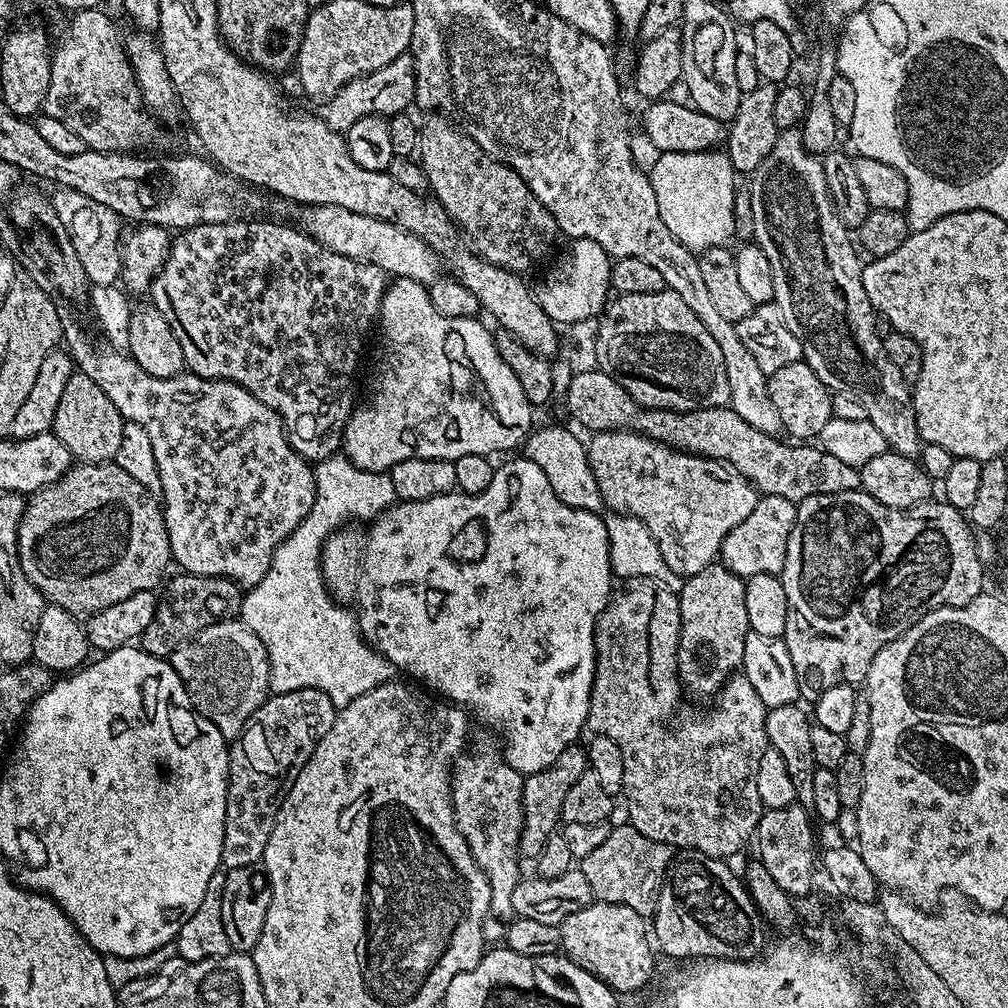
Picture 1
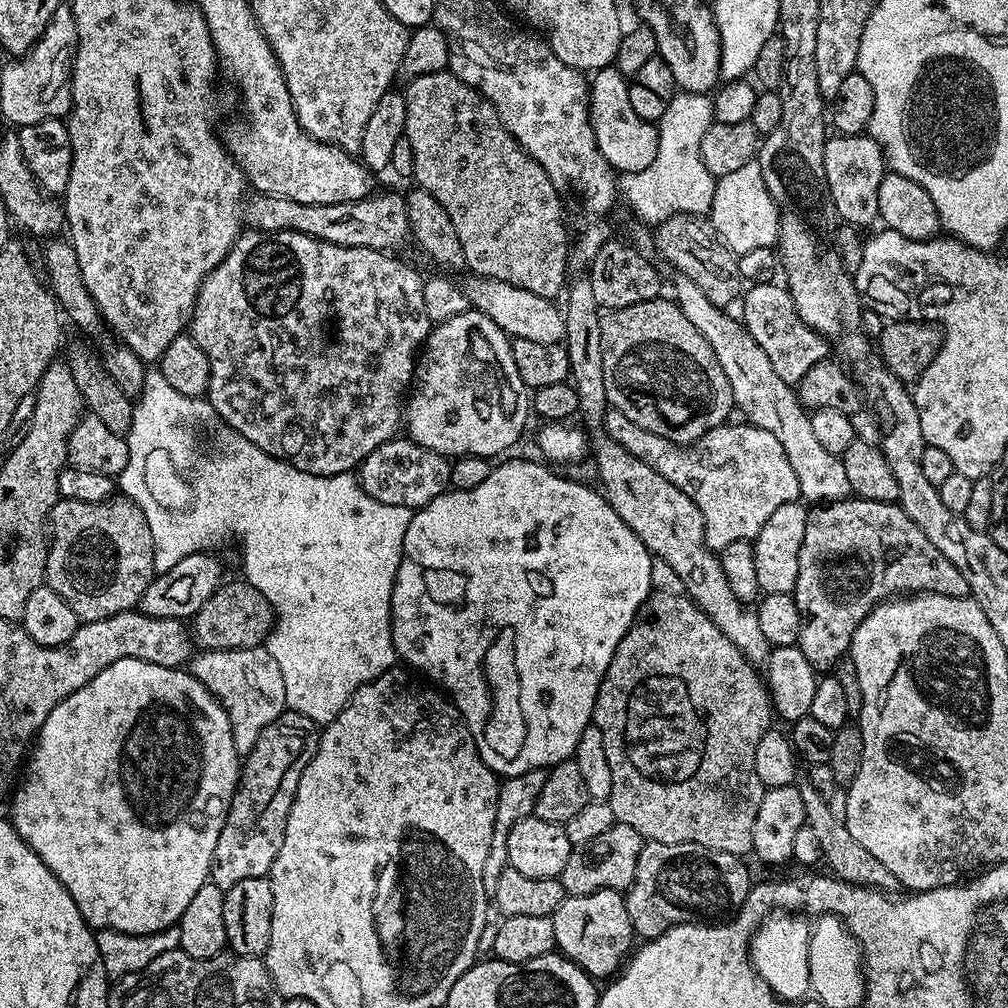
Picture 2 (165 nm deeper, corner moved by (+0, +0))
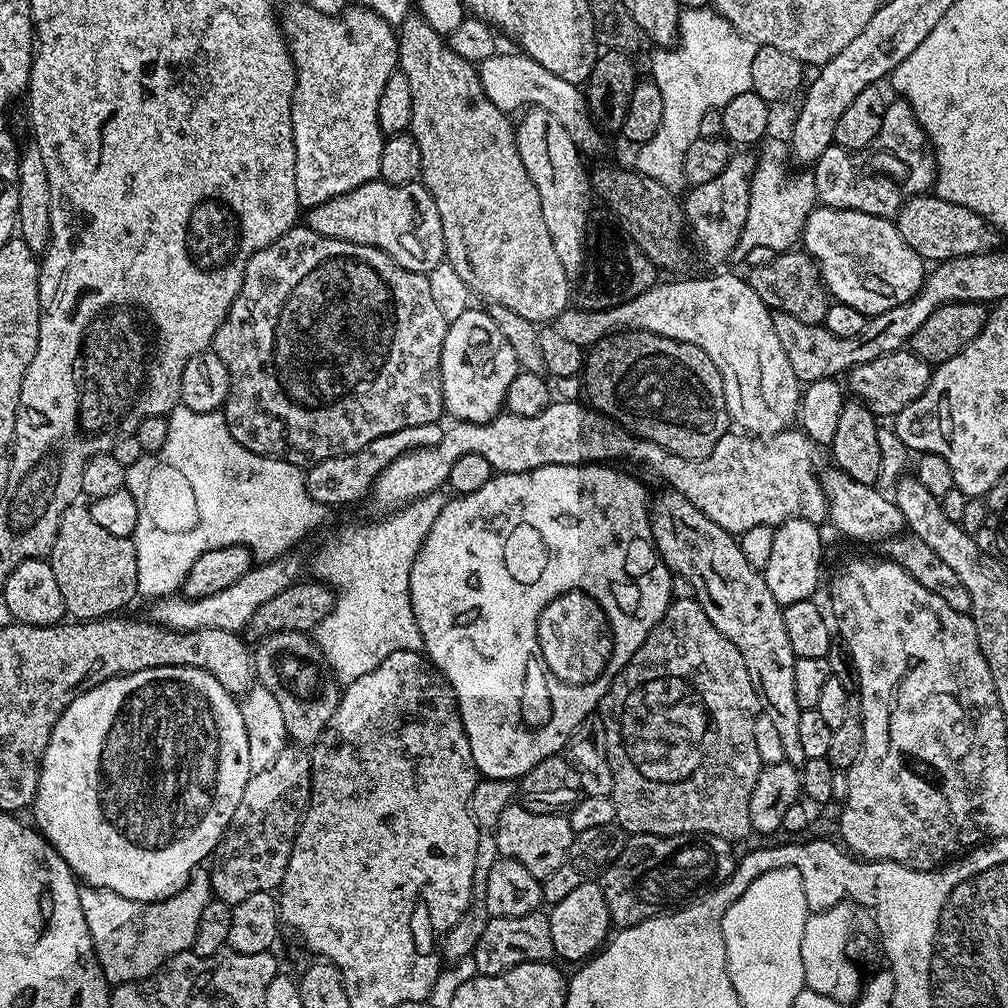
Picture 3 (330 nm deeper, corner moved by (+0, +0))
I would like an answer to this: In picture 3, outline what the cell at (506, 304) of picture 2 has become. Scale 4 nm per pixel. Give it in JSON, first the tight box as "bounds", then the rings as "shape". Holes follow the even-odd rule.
{"bounds":[554,275,802,438],"shape":[[[743,275],[704,276],[701,280],[672,280],[669,284],[657,282],[638,294],[638,298],[630,298],[630,302],[622,302],[606,310],[569,306],[561,316],[556,317],[554,327],[558,334],[562,334],[562,338],[569,339],[585,350],[602,338],[613,336],[615,332],[653,332],[698,346],[711,358],[714,366],[718,366],[718,374],[722,374],[724,401],[729,417],[735,423],[737,420],[745,433],[757,438],[771,438],[793,427],[800,411],[802,395],[802,382],[794,374],[790,358],[786,358],[778,330],[774,330],[773,315],[773,309],[754,292]]]}

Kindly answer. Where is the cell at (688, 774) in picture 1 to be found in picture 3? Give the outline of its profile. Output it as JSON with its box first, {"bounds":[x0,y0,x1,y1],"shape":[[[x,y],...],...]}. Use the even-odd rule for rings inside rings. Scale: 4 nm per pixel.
{"bounds":[598,599,762,842],"shape":[[[673,599],[666,614],[654,630],[638,646],[638,650],[626,662],[624,669],[612,680],[608,692],[600,700],[598,715],[606,730],[606,750],[612,771],[612,801],[616,811],[616,824],[628,834],[650,834],[651,836],[687,836],[690,832],[704,832],[708,836],[717,836],[729,842],[746,838],[752,832],[750,822],[750,794],[754,794],[754,782],[758,782],[758,774],[762,767],[758,758],[758,746],[754,746],[754,722],[762,715],[762,701],[750,674],[746,670],[746,662],[742,662],[742,654],[738,654],[738,646],[706,618],[706,610],[696,599]]]}

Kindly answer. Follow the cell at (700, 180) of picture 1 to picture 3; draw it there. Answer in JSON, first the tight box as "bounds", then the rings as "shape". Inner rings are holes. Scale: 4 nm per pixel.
{"bounds":[635,7,757,193],"shape":[[[711,7],[685,8],[680,13],[680,31],[674,46],[664,46],[652,56],[652,83],[662,90],[662,126],[658,126],[658,134],[650,138],[650,142],[639,145],[636,156],[635,171],[640,172],[646,178],[654,178],[654,182],[662,182],[674,193],[685,191],[684,159],[686,150],[695,140],[700,139],[699,127],[702,118],[711,111],[721,109],[730,98],[738,98],[738,94],[746,94],[752,91],[752,78],[750,66],[754,66],[754,54],[757,45],[748,36],[731,24],[728,19]]]}

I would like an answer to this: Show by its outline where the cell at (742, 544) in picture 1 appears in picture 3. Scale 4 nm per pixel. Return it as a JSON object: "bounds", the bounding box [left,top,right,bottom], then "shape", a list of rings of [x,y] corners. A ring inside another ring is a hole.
{"bounds":[762,516,824,606],"shape":[[[792,516],[788,520],[783,520],[780,524],[775,525],[775,529],[770,562],[766,562],[766,566],[762,570],[766,586],[770,586],[770,594],[774,594],[774,598],[782,606],[813,599],[817,595],[816,587],[820,584],[820,563],[824,560],[824,540],[820,537],[821,529],[817,525],[811,524],[809,520],[802,519],[801,516]]]}

